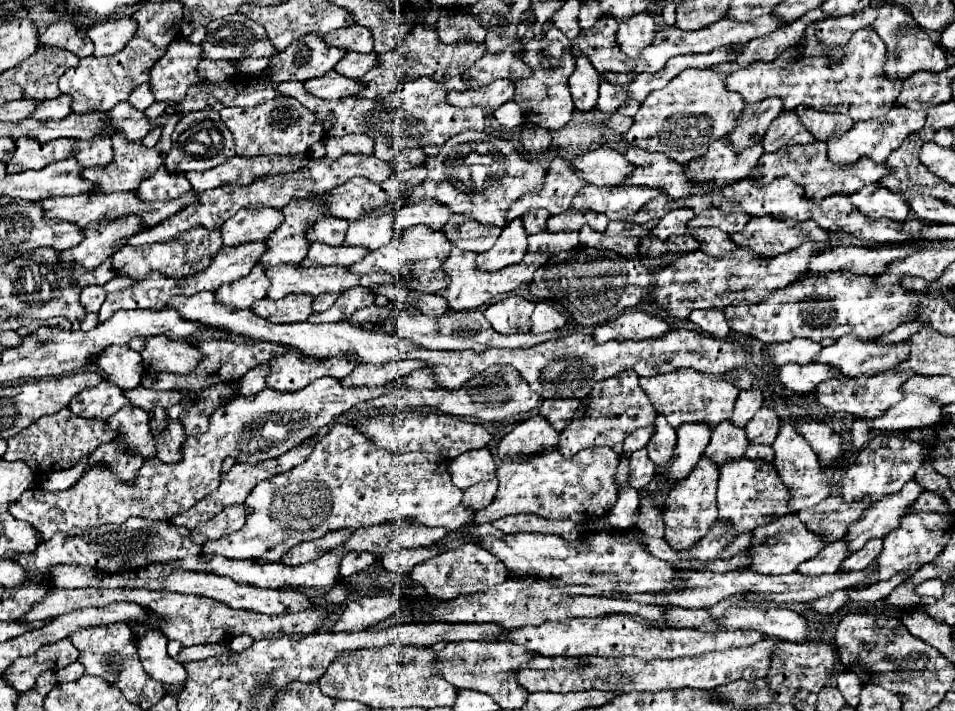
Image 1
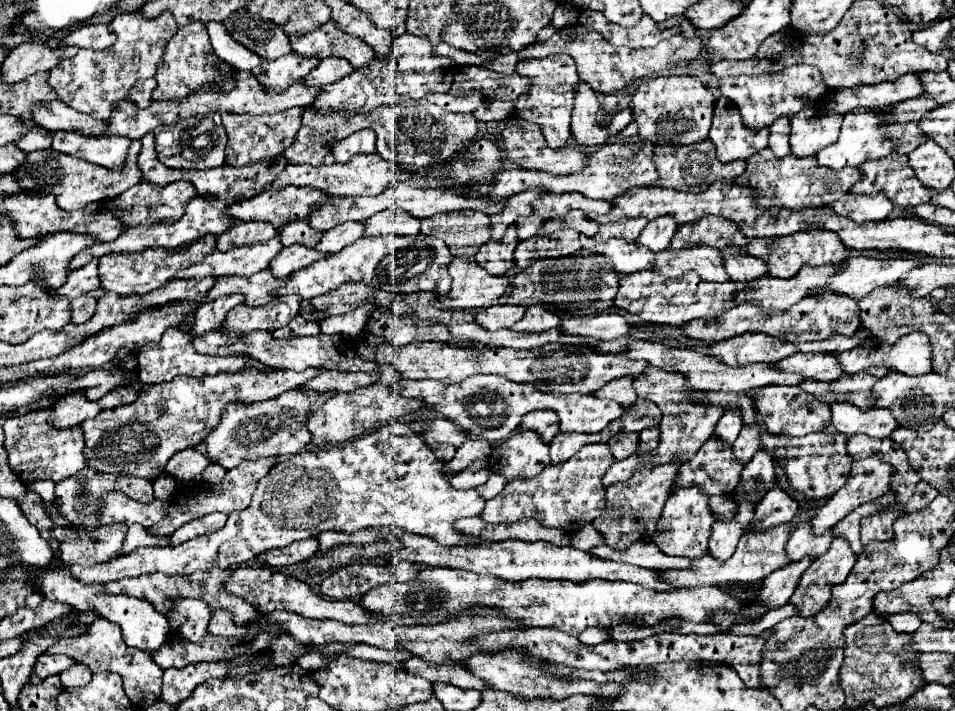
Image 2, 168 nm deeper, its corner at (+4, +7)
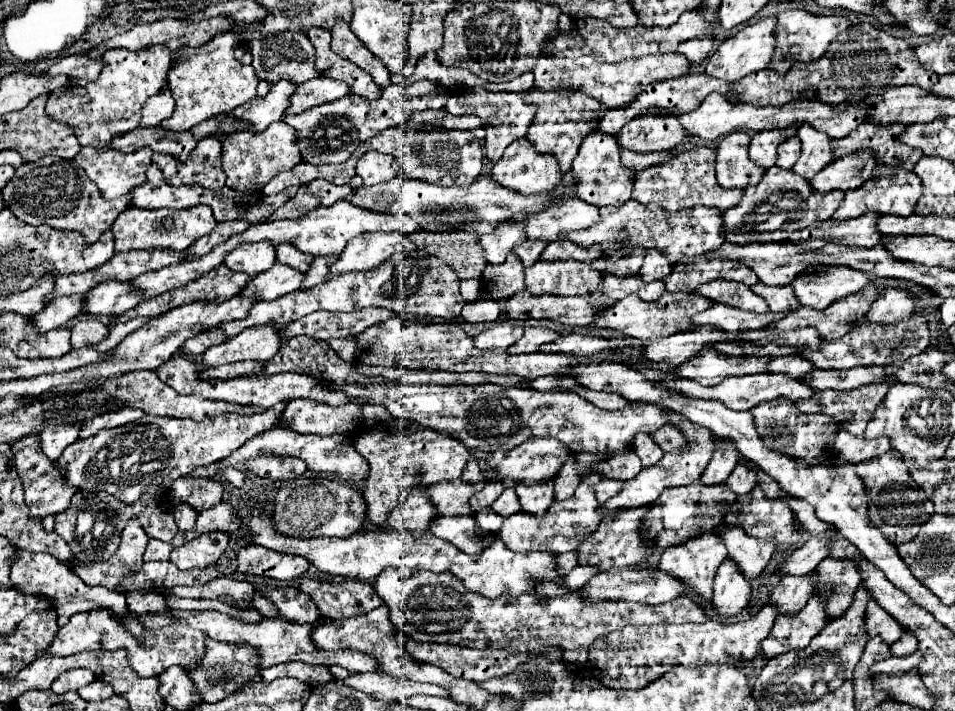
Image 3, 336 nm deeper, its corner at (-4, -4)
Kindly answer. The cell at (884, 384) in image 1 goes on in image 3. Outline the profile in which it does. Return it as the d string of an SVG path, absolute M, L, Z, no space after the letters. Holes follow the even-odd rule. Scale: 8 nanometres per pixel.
M867 384L851 392L815 392L807 400L795 402L803 414L827 414L839 428L861 436L871 420L875 406L885 398L889 384Z

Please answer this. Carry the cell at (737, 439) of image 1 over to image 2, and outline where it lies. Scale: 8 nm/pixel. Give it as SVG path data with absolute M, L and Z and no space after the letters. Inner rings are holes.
M711 435L703 443L703 447L695 453L695 457L679 467L675 485L695 483L695 485L703 485L703 489L707 489L707 493L711 493L711 495L727 495L741 481L741 469L743 469L743 465L735 459L731 445L727 441L723 441L723 439L719 439L717 435Z

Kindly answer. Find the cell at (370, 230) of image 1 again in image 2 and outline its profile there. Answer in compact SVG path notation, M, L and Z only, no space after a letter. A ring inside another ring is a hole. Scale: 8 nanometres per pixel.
M343 223L335 229L329 229L323 239L315 245L317 251L325 251L329 255L339 253L343 247L355 243L357 239L361 239L365 235L365 225L361 223Z

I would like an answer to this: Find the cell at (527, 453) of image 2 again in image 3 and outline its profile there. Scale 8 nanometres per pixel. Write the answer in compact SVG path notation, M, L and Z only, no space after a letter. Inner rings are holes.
M535 484L535 486L519 486L515 488L521 500L521 508L527 514L543 516L553 502L553 484Z

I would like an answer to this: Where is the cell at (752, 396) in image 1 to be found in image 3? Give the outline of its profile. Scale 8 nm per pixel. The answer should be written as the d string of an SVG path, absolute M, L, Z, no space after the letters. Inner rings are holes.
M723 440L723 444L715 450L715 456L711 458L711 464L707 464L703 476L699 478L699 482L705 486L713 486L713 484L721 484L723 480L727 480L727 476L737 466L735 464L737 454L739 452L735 444L731 444L731 440Z

